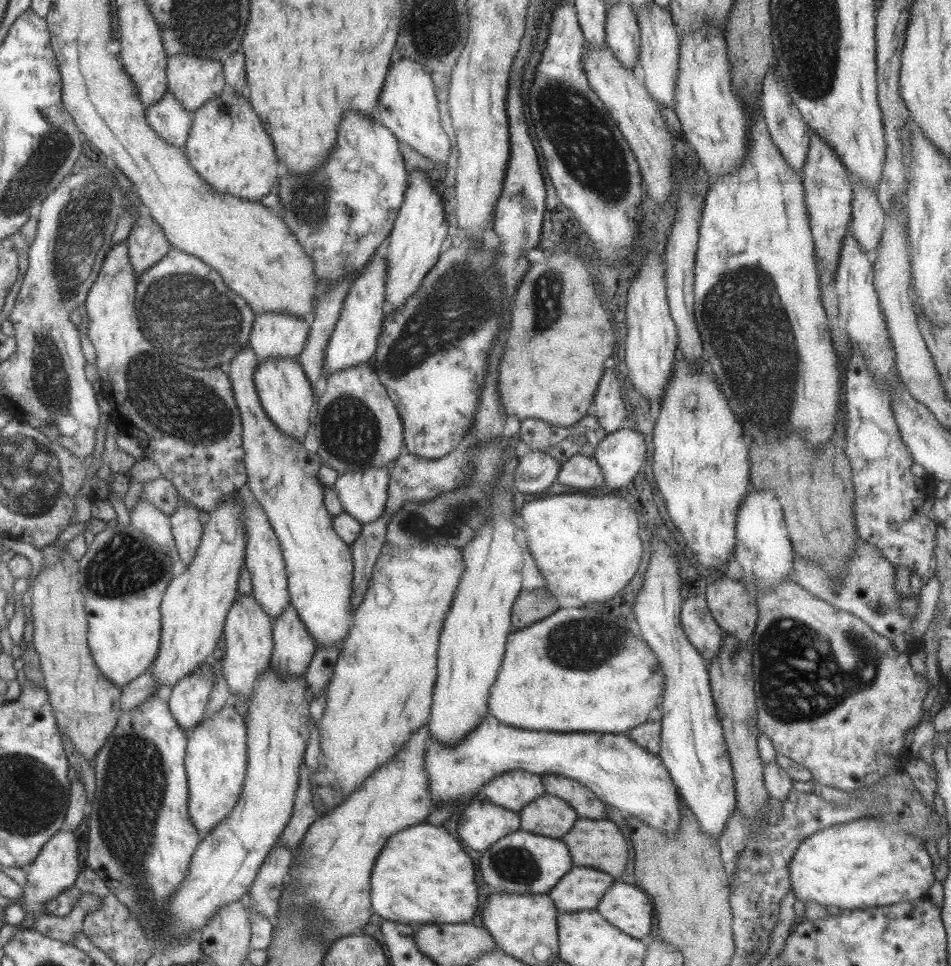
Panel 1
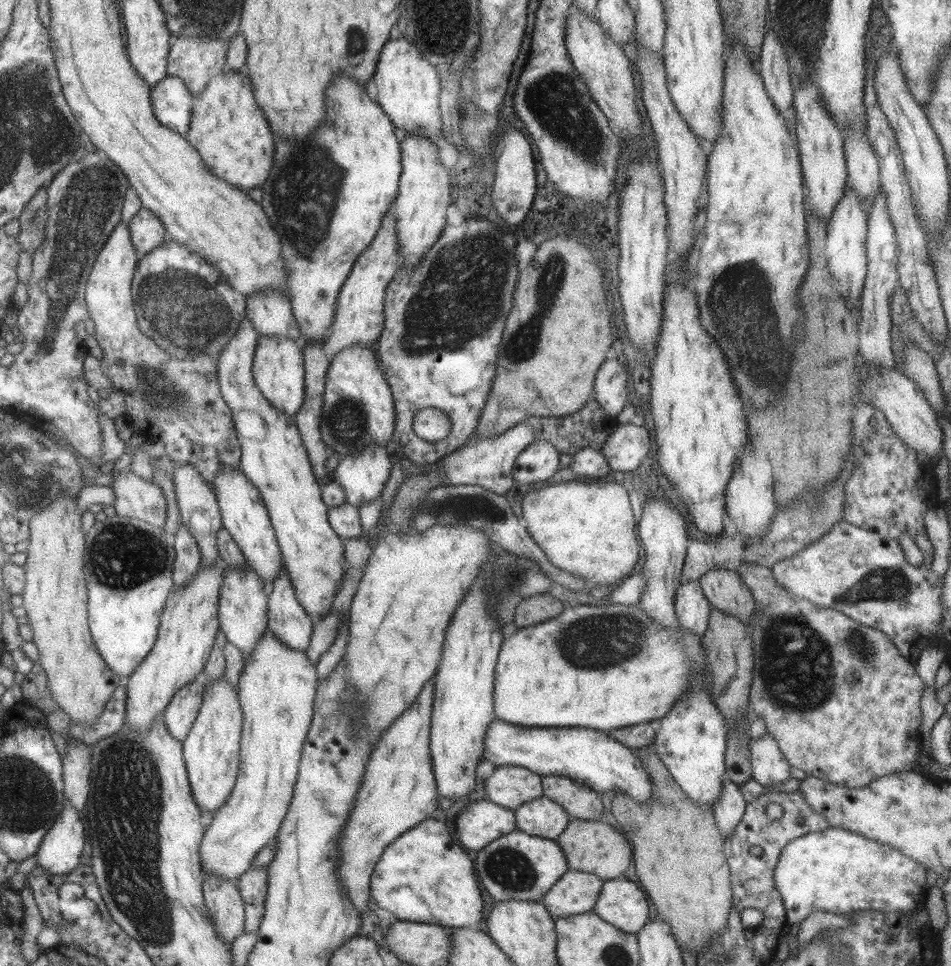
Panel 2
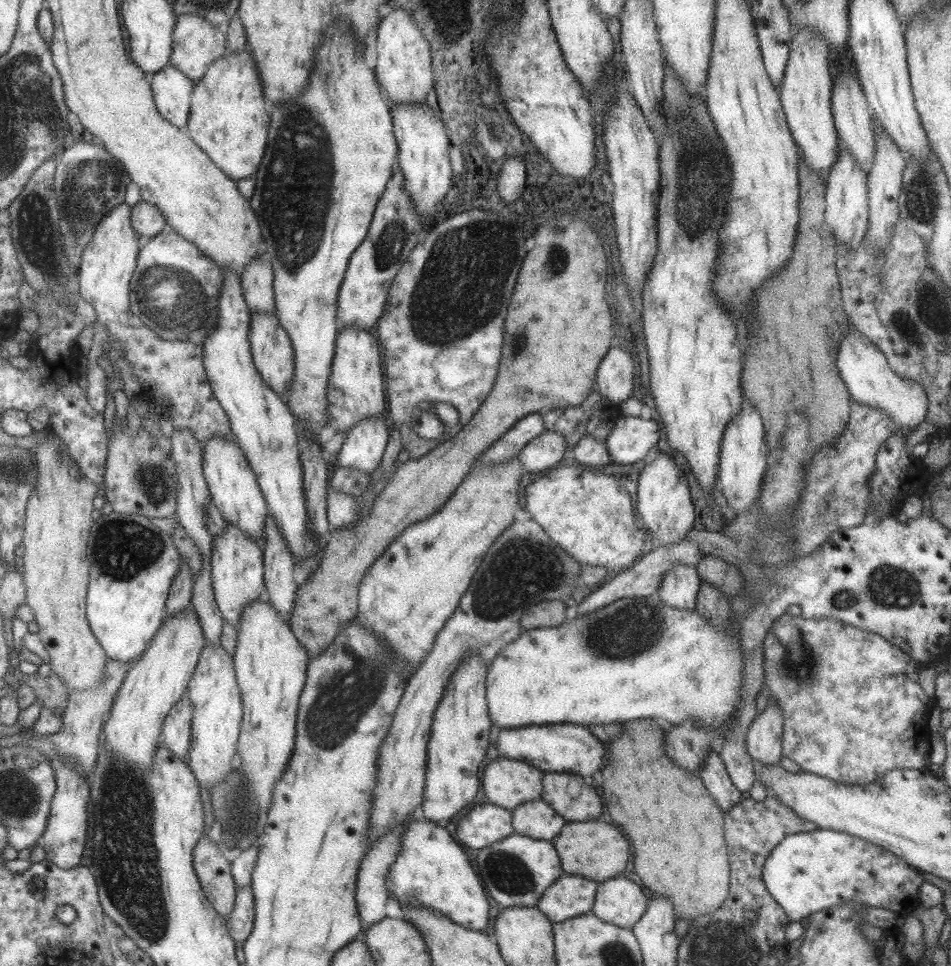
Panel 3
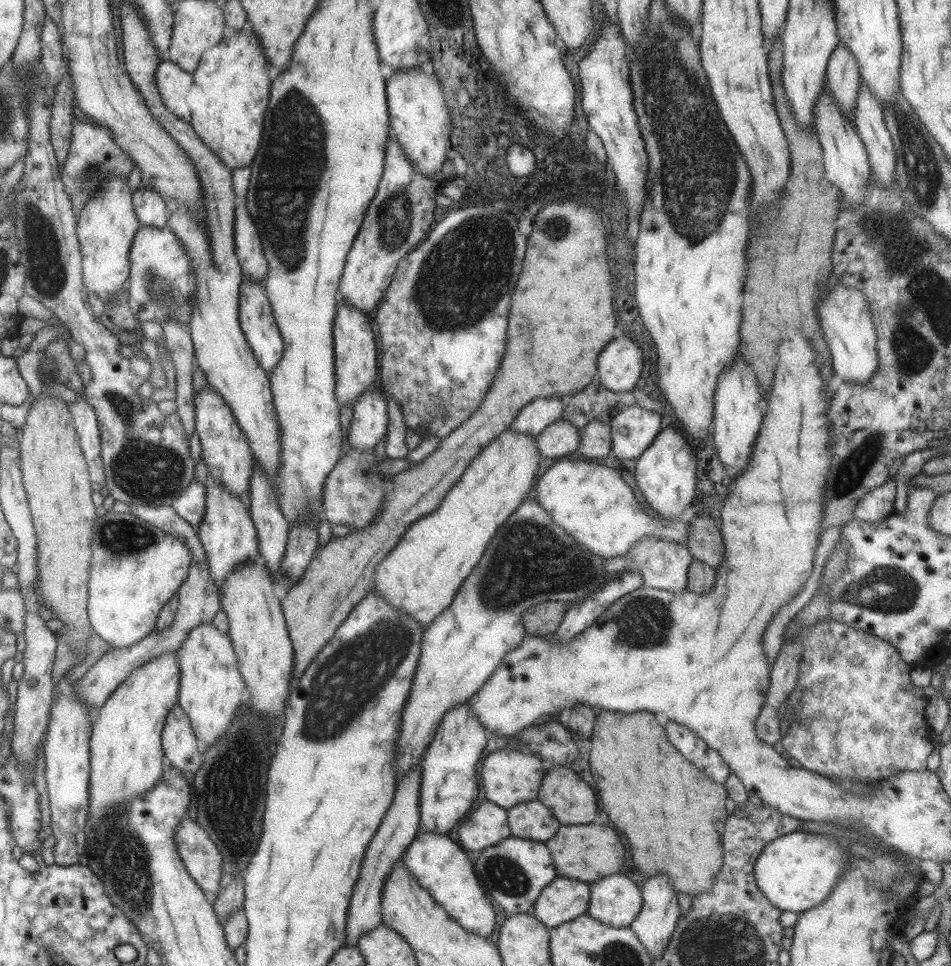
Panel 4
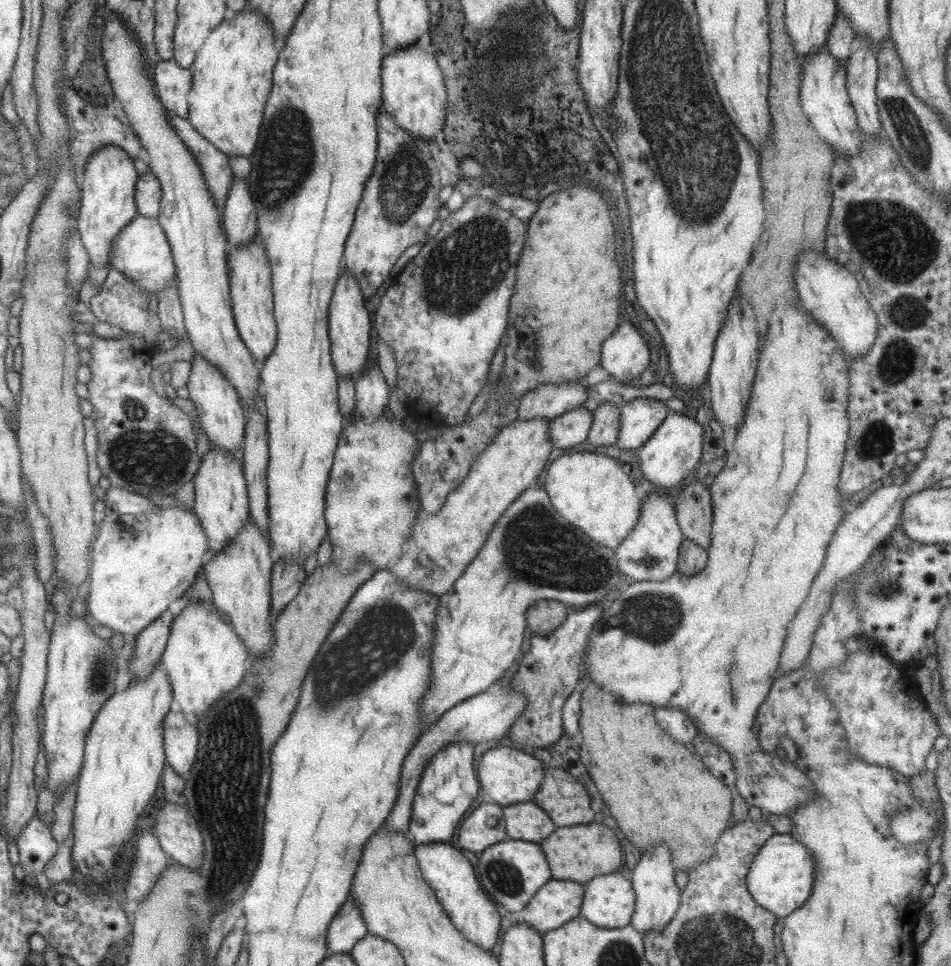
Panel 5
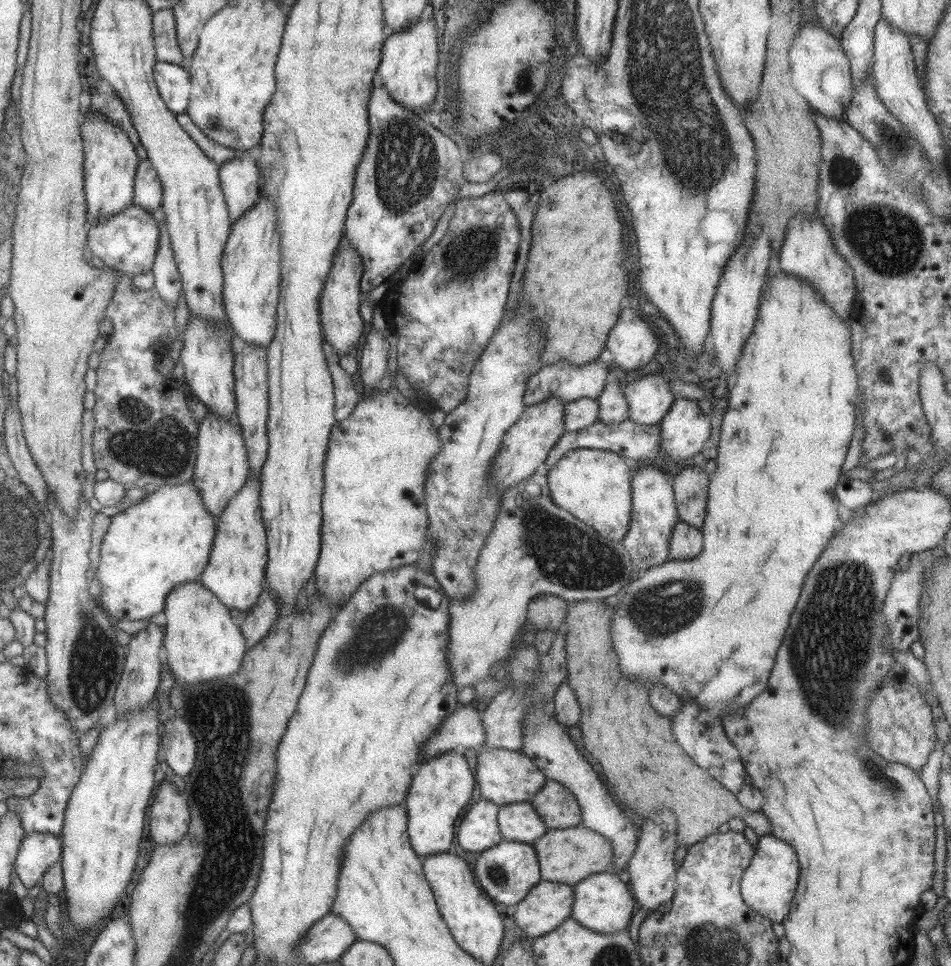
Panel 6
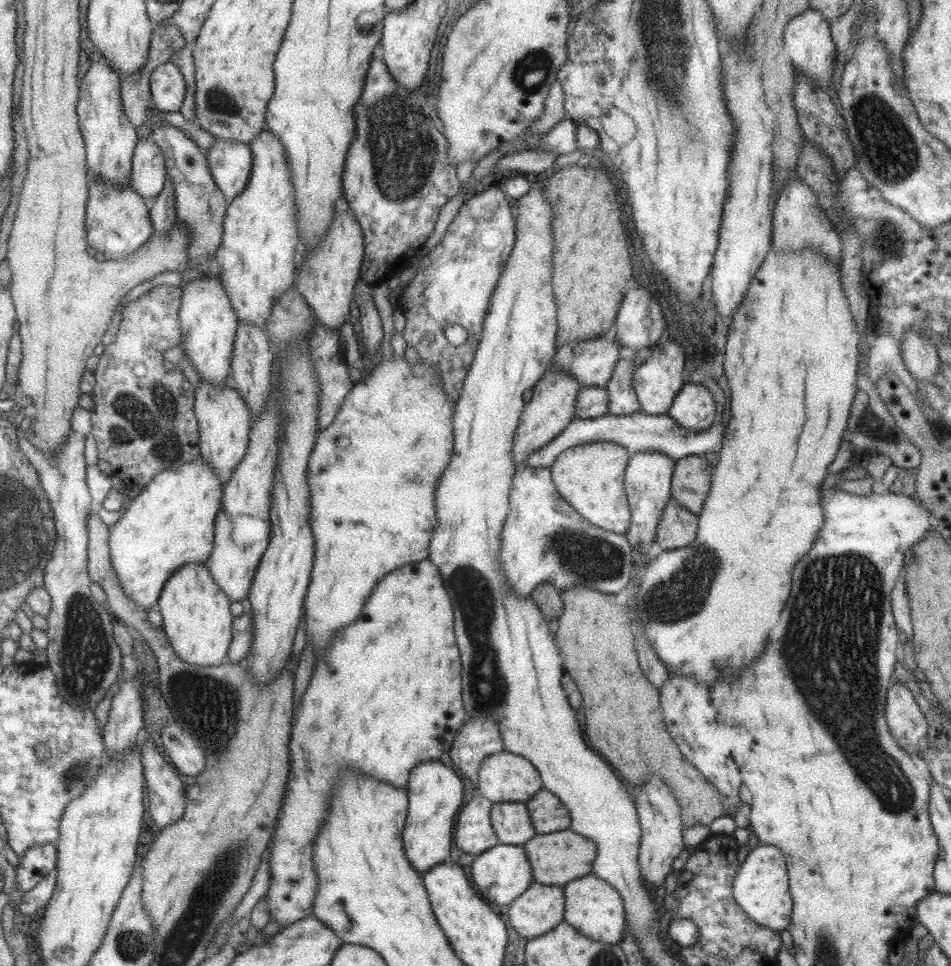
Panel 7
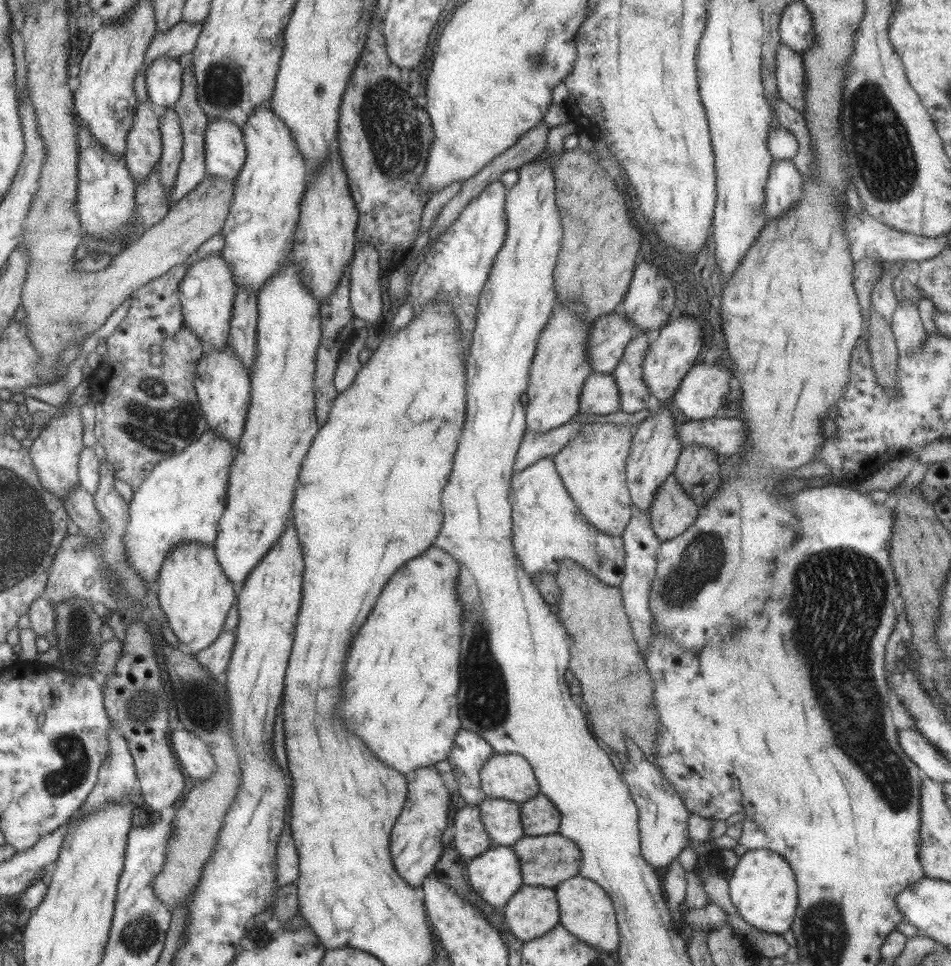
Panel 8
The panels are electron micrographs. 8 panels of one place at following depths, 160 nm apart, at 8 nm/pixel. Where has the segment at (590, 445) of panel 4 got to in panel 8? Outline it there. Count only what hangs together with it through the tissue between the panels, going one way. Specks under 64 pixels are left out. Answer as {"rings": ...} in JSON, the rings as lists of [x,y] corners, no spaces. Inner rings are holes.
{"rings":[[[639,331],[625,345],[622,357],[611,372],[620,392],[620,410],[629,414],[652,404],[650,390],[642,371],[651,337],[650,333]]]}

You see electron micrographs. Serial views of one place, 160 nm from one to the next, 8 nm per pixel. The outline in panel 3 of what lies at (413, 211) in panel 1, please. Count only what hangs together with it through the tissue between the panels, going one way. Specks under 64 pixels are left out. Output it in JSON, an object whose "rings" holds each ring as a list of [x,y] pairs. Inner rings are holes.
{"rings":[[[399,103],[391,105],[392,130],[398,148],[398,168],[404,176],[404,187],[409,193],[416,213],[423,219],[429,219],[441,208],[449,184],[451,184],[451,167],[449,167],[450,141],[444,126],[436,119],[435,112],[429,105]]]}

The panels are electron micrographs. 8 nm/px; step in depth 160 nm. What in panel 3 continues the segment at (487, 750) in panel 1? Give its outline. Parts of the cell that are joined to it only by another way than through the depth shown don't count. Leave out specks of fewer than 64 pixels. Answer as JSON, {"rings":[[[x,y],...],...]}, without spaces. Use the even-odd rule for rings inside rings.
{"rings":[[[557,723],[501,728],[497,733],[496,755],[530,764],[541,772],[572,773],[587,780],[607,758],[607,746],[587,730],[586,726]]]}

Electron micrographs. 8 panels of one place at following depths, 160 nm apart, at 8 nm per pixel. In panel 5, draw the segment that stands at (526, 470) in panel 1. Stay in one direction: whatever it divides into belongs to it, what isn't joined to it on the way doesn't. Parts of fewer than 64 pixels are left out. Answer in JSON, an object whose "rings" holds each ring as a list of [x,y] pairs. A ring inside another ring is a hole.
{"rings":[[[582,405],[555,417],[549,425],[553,448],[569,448],[583,442],[591,423],[592,412]]]}

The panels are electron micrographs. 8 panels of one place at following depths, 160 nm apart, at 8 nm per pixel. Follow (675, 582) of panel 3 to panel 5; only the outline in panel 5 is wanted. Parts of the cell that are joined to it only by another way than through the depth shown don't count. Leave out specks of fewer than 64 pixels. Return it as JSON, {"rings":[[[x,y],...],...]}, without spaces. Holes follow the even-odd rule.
{"rings":[[[649,492],[642,498],[635,528],[614,548],[617,566],[620,572],[629,576],[632,581],[663,580],[677,571],[678,548],[683,538],[670,496],[661,492]]]}

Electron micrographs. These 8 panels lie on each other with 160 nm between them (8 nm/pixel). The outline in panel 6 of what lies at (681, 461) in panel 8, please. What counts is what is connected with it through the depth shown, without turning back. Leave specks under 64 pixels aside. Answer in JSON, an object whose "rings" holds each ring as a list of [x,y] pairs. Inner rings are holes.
{"rings":[[[687,466],[673,478],[672,492],[678,518],[697,530],[703,528],[709,475],[699,466]]]}

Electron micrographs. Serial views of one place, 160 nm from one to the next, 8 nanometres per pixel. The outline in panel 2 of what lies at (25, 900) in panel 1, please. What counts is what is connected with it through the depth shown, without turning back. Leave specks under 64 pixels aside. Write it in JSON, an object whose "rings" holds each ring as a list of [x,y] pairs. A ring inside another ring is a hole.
{"rings":[[[69,804],[63,807],[51,828],[43,835],[37,849],[37,865],[51,874],[74,874],[81,863],[83,824],[77,811]]]}

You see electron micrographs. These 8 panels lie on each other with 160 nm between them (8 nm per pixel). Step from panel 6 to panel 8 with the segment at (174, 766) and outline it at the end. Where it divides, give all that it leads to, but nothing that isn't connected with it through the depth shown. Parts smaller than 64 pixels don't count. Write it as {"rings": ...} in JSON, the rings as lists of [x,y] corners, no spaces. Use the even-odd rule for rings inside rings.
{"rings":[[[181,727],[169,733],[169,738],[180,768],[194,782],[205,780],[213,772],[214,758],[200,738]]]}

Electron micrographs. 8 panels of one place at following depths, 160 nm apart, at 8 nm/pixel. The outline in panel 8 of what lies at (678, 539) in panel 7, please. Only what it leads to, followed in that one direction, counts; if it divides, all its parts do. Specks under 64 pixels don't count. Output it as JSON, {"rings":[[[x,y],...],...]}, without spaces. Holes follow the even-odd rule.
{"rings":[[[672,473],[657,488],[648,514],[655,537],[659,542],[665,542],[688,530],[698,515],[698,507],[683,492]]]}

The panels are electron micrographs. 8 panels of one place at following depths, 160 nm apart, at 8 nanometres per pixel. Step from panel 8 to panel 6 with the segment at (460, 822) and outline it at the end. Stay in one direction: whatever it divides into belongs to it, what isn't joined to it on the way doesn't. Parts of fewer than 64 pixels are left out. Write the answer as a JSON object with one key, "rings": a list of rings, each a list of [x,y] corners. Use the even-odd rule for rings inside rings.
{"rings":[[[483,797],[465,812],[457,826],[457,844],[467,852],[483,852],[502,840],[496,814],[498,805]]]}

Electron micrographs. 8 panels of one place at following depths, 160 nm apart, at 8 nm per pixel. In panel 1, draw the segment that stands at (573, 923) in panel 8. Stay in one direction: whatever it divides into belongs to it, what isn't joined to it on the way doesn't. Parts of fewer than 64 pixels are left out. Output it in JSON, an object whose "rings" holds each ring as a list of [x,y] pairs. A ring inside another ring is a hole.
{"rings":[[[611,883],[594,909],[623,934],[647,940],[653,907],[648,894],[635,884]]]}

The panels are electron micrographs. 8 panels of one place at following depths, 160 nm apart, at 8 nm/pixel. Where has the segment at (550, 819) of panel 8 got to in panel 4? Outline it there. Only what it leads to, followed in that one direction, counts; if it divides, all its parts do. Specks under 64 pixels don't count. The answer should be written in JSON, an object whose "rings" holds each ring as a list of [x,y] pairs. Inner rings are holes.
{"rings":[[[559,765],[545,770],[536,799],[551,810],[561,824],[587,824],[597,814],[593,790],[569,766]]]}

